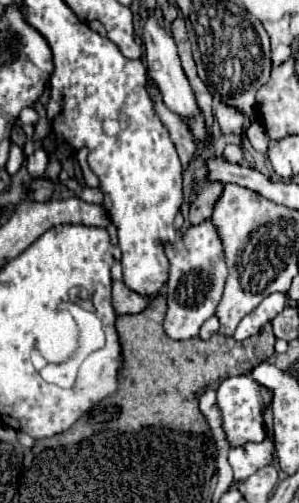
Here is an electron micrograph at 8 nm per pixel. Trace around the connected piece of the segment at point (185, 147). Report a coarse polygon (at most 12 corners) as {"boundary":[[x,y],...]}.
{"boundary":[[156,83],[148,85],[154,113],[168,127],[182,167],[190,165],[200,143],[188,119],[164,105]]}

